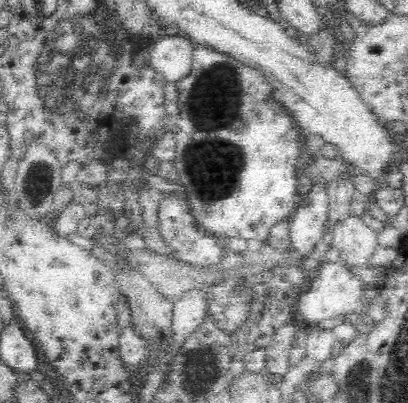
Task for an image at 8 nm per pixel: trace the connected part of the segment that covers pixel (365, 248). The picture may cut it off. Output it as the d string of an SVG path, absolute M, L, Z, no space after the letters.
M350 214L342 221L332 221L328 231L345 265L353 270L368 266L368 260L378 248L378 231L370 228L360 216Z

